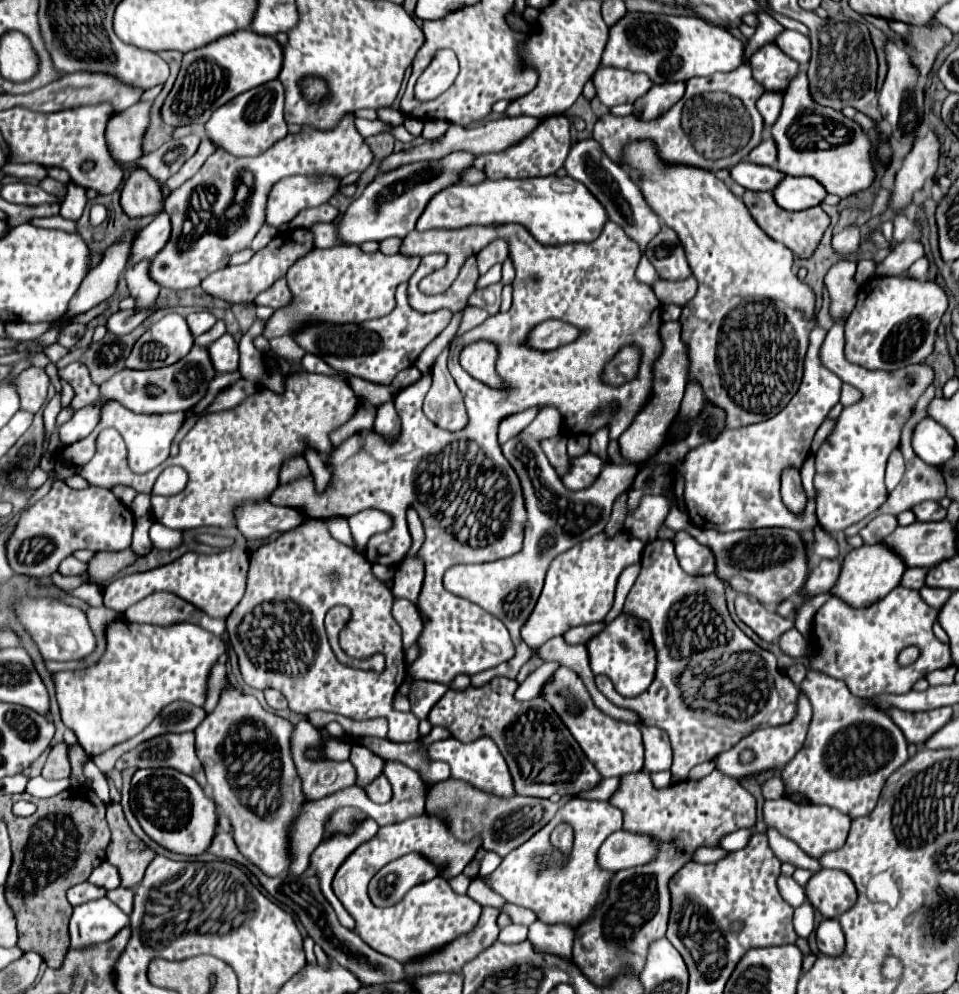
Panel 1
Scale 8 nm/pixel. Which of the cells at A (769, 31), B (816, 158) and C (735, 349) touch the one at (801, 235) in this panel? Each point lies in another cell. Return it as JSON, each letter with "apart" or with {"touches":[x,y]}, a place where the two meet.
{"A":"apart","B":"apart","C":{"touches":[763,230]}}

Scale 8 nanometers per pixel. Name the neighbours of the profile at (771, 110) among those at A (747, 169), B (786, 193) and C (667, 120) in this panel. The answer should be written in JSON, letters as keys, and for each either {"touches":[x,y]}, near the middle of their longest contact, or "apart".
{"A":"apart","B":"apart","C":{"touches":[759,112]}}

